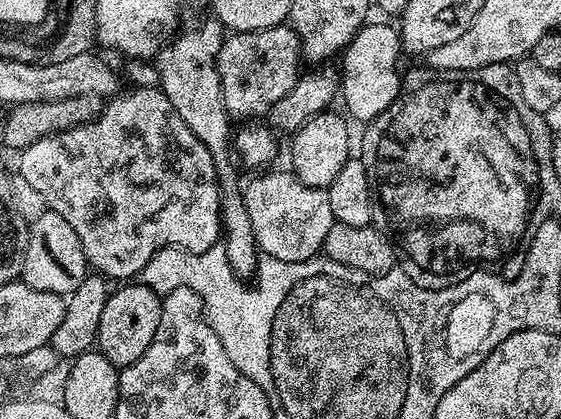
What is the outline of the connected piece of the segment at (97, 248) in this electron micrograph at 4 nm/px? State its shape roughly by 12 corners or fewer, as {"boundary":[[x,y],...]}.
{"boundary":[[156,86],[37,139],[20,178],[88,266],[218,246],[207,145]]}

